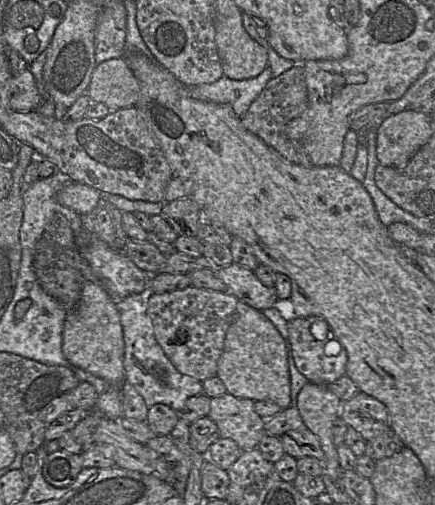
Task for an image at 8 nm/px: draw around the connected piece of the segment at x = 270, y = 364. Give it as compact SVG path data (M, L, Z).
M238 300L232 321L225 337L223 352L218 360L217 374L223 382L226 393L236 398L272 402L286 409L291 406L290 375L286 342L262 311Z

